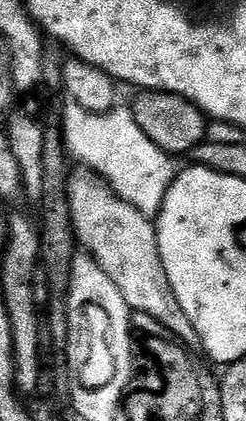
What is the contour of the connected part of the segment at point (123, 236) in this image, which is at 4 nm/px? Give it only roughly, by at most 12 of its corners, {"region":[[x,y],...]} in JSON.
{"region":[[94,170],[69,192],[79,247],[183,344],[197,343],[155,223]]}

